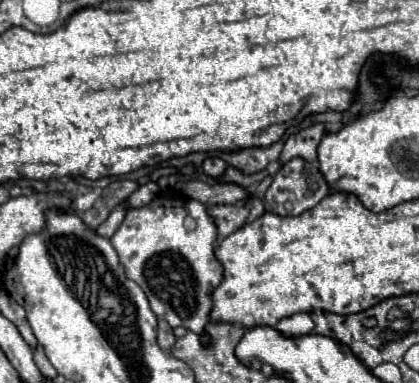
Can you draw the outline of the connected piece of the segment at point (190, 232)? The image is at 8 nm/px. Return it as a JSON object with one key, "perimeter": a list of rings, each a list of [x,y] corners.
{"perimeter":[[[160,195],[150,205],[144,205],[140,209],[130,209],[126,213],[126,219],[118,227],[118,231],[112,235],[112,245],[118,251],[120,263],[126,267],[126,275],[136,281],[142,291],[146,293],[152,311],[158,319],[166,319],[172,327],[186,327],[202,337],[204,343],[208,343],[208,337],[204,333],[204,325],[210,321],[210,309],[212,309],[212,291],[222,281],[222,265],[214,257],[214,241],[216,241],[216,225],[208,217],[206,207],[198,201],[188,201],[172,195]]]}

